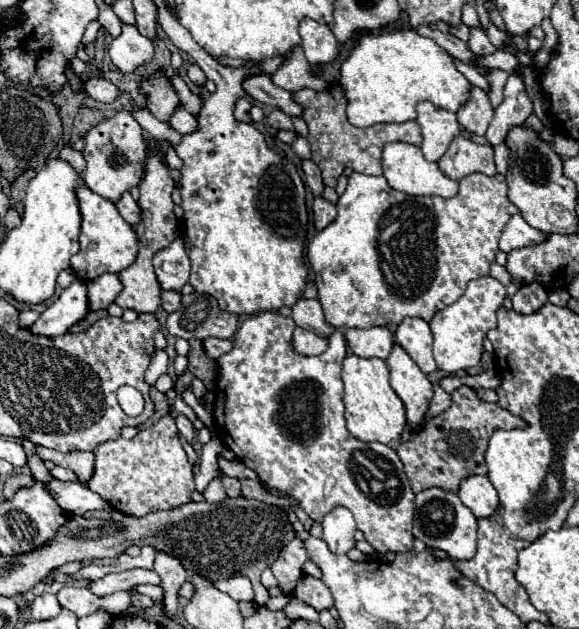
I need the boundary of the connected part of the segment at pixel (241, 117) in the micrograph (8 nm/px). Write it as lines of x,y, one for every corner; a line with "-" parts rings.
245,97
237,99
237,103
235,103
235,119
237,121
243,121
243,123
251,123
249,109
251,109
251,103

